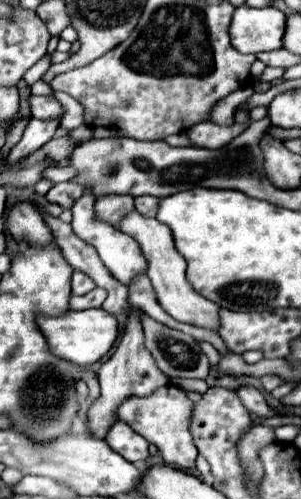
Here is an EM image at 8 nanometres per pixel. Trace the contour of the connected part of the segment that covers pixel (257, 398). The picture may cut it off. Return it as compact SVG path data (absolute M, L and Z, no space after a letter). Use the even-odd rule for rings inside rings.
M239 387L239 389L237 389L237 395L239 395L239 399L243 401L243 405L245 405L251 413L255 413L255 415L263 415L263 417L277 417L277 415L279 415L277 411L273 411L273 409L267 405L267 401L263 399L263 393L257 391L255 387Z

